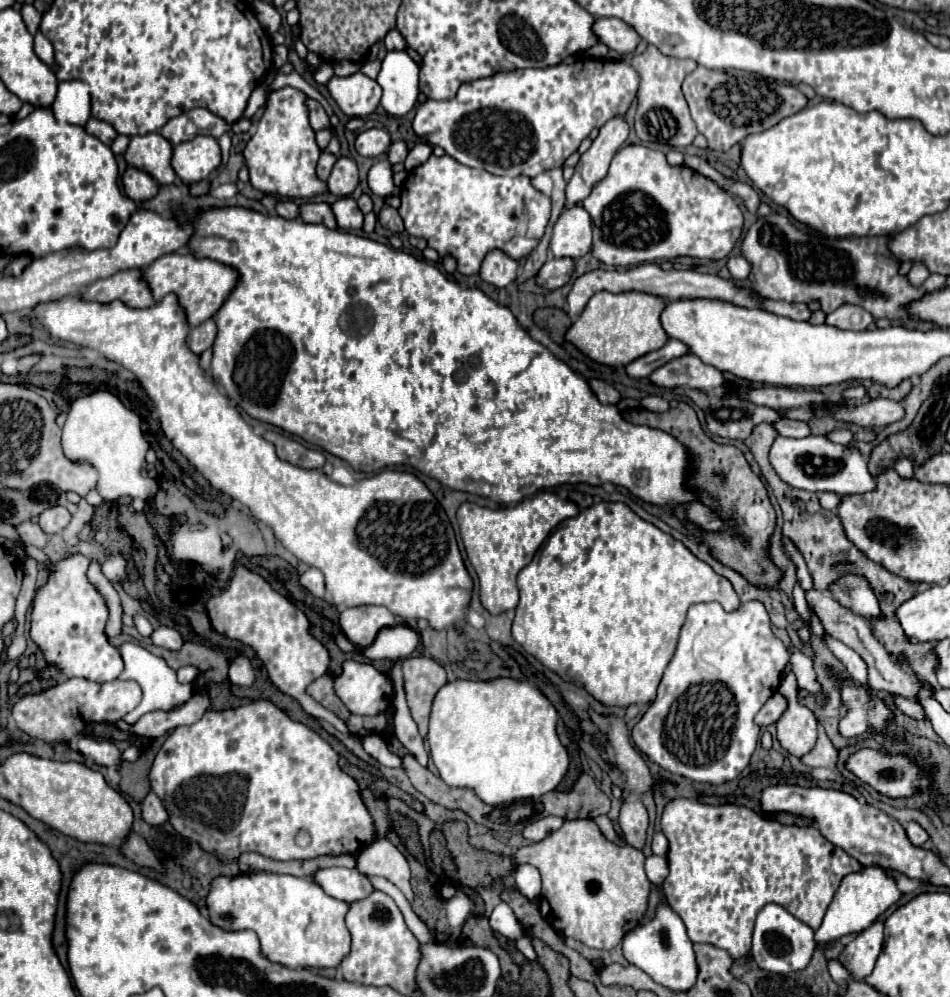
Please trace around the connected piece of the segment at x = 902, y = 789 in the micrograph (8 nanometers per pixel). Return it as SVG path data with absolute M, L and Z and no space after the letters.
M874 749L856 751L846 765L856 777L888 797L910 797L918 789L930 785L910 759L880 755Z

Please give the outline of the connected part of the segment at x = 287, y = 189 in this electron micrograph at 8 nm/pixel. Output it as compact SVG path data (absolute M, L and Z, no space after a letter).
M294 87L272 91L266 99L266 109L256 125L256 133L244 149L250 183L262 193L286 199L310 199L326 191L326 183L316 177L320 149L314 139L314 129L308 123L306 99L308 97Z

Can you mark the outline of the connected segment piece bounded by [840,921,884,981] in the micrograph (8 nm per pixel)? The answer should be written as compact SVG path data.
M874 921L868 929L856 935L856 939L844 947L840 955L840 963L854 975L854 979L862 981L872 973L874 963L882 951L884 943L884 923Z

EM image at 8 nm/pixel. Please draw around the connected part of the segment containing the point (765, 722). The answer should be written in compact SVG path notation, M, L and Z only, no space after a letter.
M774 693L766 703L764 707L760 709L760 713L754 717L756 725L760 727L768 727L770 723L776 723L780 719L780 715L784 713L786 709L786 699L780 695L780 693Z

